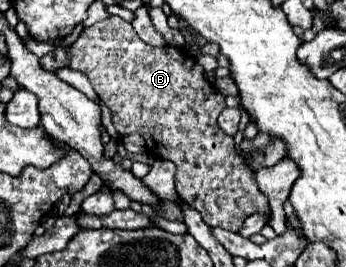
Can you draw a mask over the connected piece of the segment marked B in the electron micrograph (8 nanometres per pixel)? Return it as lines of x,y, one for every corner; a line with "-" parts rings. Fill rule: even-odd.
109,16
93,26
85,26
77,42
67,48
67,56
69,68
83,72
101,102
111,110
113,126
117,128
117,132
123,136
131,132
141,134
147,142
147,150
151,156
175,164
177,194
203,216
207,226
219,226
231,232
239,232
241,224
249,214
259,212
265,214
267,220
271,218
269,202
265,194
261,194
261,190
257,188
253,170
235,150
233,138
227,136
217,124
217,116
225,108
225,98
213,84
207,82
205,70
193,56
185,54
181,48
155,48
145,44
133,30
131,22
125,22
119,16

